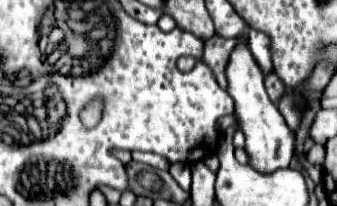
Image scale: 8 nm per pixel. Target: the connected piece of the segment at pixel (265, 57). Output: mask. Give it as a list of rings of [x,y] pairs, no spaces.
[[[249,29],[247,43],[249,43],[249,49],[251,49],[255,61],[259,63],[263,75],[269,75],[273,71],[273,67],[271,67],[271,47],[269,47],[271,43],[269,43],[269,35],[263,33],[263,31]]]

